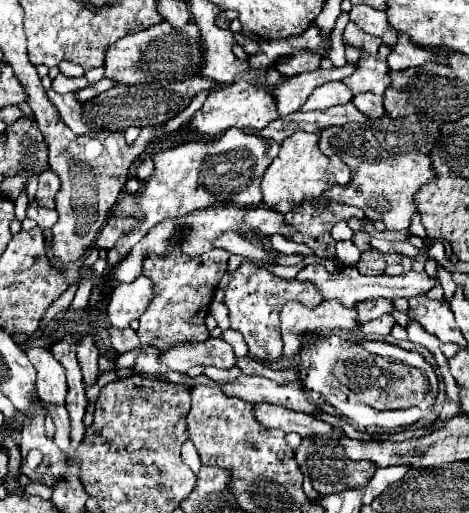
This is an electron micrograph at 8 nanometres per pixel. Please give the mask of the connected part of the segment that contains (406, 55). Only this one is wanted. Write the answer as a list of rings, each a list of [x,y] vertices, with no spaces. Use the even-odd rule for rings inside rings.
[[[399,33],[397,45],[391,47],[387,61],[391,69],[407,69],[407,67],[423,65],[427,61],[437,61],[437,57],[429,49],[413,45],[405,33]]]

